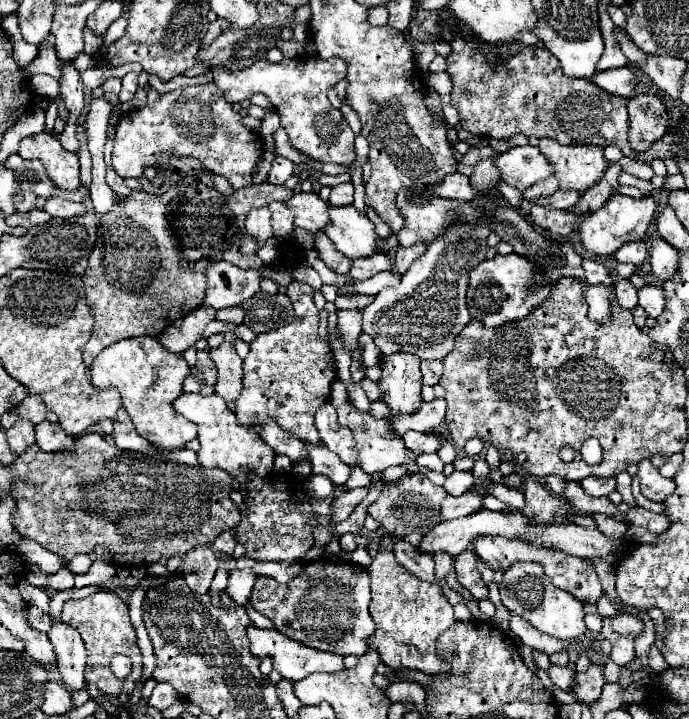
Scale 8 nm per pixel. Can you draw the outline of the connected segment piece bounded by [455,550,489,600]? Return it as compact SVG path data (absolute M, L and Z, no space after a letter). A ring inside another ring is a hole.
M465 550L459 556L455 556L455 572L457 572L457 582L467 588L473 598L481 600L487 598L487 586L481 580L479 568L477 568L477 554L473 550Z

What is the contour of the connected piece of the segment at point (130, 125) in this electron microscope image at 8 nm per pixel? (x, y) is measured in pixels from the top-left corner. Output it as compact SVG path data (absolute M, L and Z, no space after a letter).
M215 82L177 88L167 94L159 94L147 84L145 92L147 104L141 110L125 112L117 124L111 160L121 178L141 178L147 166L157 166L167 154L177 154L201 160L207 170L225 176L233 190L253 186L251 176L263 154L263 140L241 124L241 114L223 98Z

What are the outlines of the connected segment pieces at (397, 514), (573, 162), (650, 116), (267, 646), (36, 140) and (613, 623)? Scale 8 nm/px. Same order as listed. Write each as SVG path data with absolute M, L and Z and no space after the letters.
M405 474L395 486L385 484L381 496L367 508L367 512L391 534L397 538L405 538L413 546L419 544L419 540L433 528L433 524L439 522L439 510L441 502L447 496L447 492L441 486L435 486L425 474Z
M541 138L539 150L553 164L561 190L585 192L601 180L609 166L601 146L563 146L557 140Z
M639 94L629 100L629 144L635 152L645 152L667 132L669 116L659 96Z
M249 626L247 636L251 640L251 652L255 656L259 656L259 658L271 656L273 658L273 668L279 670L279 674L283 678L287 678L287 680L295 680L297 682L297 680L303 680L309 674L315 674L315 672L341 672L341 670L345 670L343 656L337 656L333 652L307 648L307 646L283 636L277 630L263 630L263 628L257 628L257 626Z
M39 132L27 136L19 142L21 158L39 158L49 174L49 178L63 190L77 188L79 182L79 158L67 152L57 138L49 132Z
M631 614L603 618L601 636L611 642L611 660L627 666L635 658L635 638L643 632L643 620Z

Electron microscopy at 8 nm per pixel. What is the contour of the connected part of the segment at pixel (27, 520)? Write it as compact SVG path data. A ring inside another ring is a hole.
M85 434L81 438L77 438L75 442L75 450L73 454L69 452L61 452L61 454L49 454L43 452L41 448L37 448L37 444L31 444L13 464L11 464L11 472L13 472L13 480L15 480L15 490L13 490L13 498L15 498L15 514L13 514L13 526L17 528L17 532L23 538L35 540L37 544L41 544L45 550L55 552L59 558L63 558L65 562L71 562L77 554L87 554L91 560L101 560L101 562L109 562L109 564L123 564L123 566L141 566L135 564L135 552L145 552L145 554L153 554L155 558L165 556L165 558L173 558L173 556L183 556L187 552L191 552L197 546L205 546L211 544L221 532L225 530L233 530L237 528L237 524L241 524L241 512L239 508L235 508L235 504L229 498L229 492L223 490L223 482L219 478L215 478L215 470L207 470L199 464L197 454L191 450L173 450L173 452L157 452L155 456L145 456L141 452L125 452L119 450L113 442L109 442L105 436L101 434Z

